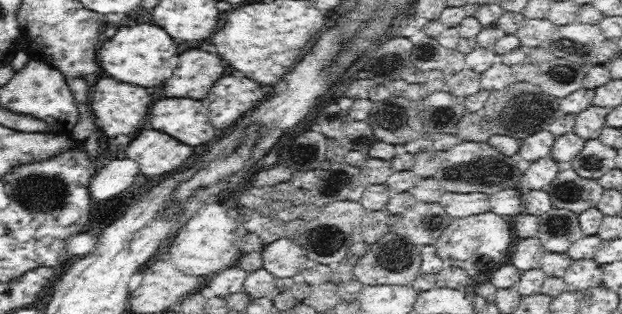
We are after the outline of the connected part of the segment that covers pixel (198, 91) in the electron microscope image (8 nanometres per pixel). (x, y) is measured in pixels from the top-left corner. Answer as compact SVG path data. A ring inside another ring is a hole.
M187 50L181 54L181 66L175 70L173 82L165 82L165 96L201 100L223 76L223 70L217 54Z

